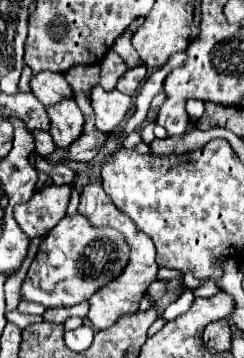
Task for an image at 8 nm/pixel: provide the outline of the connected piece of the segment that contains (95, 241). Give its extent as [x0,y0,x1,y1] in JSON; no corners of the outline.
[21,212,127,308]

